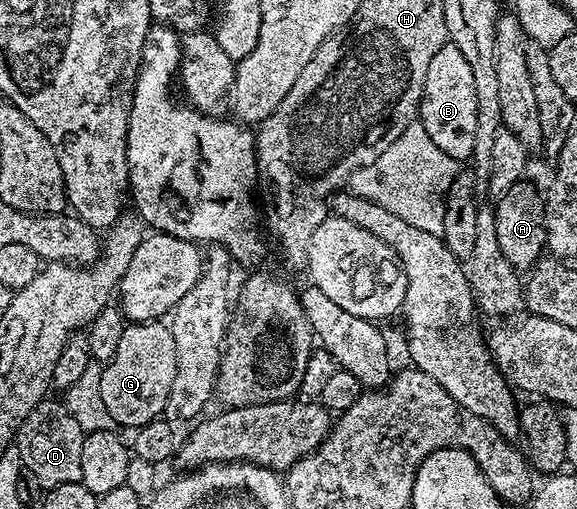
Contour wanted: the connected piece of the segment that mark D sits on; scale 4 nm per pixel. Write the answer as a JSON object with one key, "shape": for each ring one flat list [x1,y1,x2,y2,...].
{"shape":[[54,397,42,399,19,426,17,450,22,470,26,474,28,471,43,489,81,483,81,445,84,434,81,425,77,425,77,421,73,421,68,413,66,402,59,400,58,403]]}

